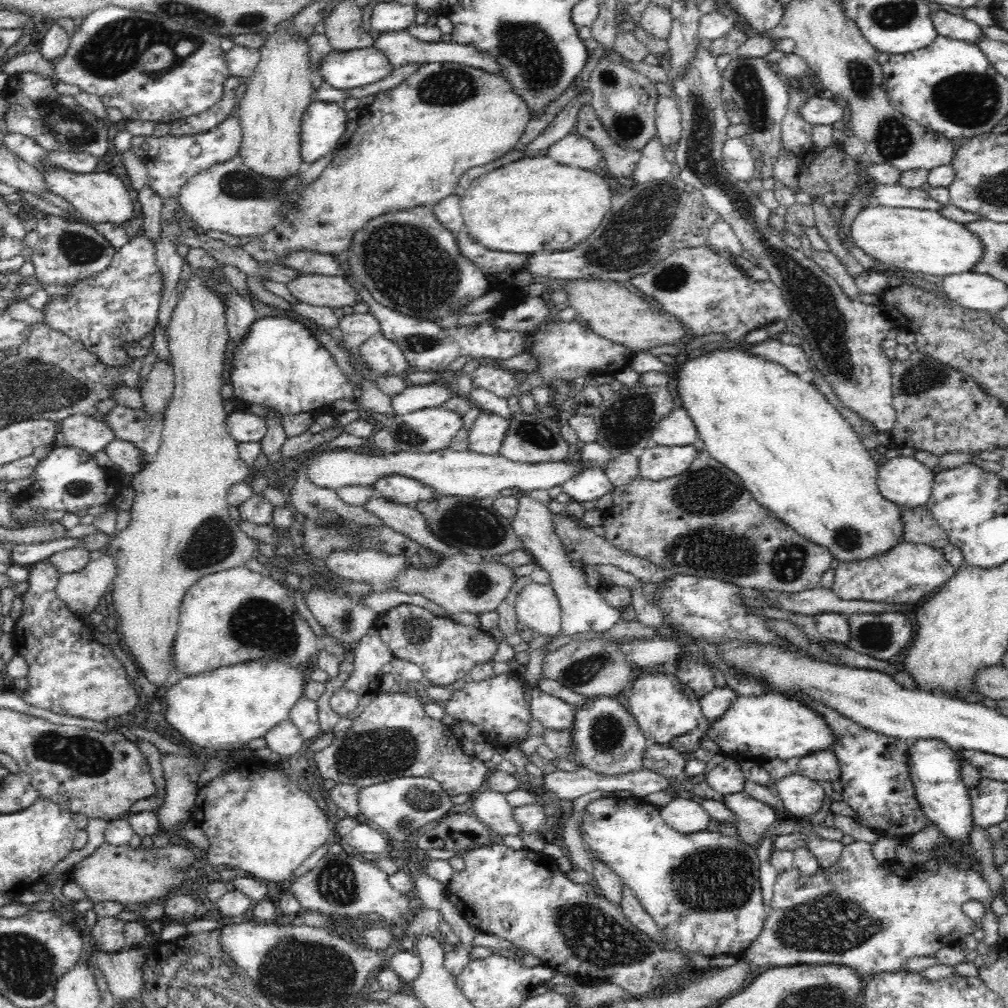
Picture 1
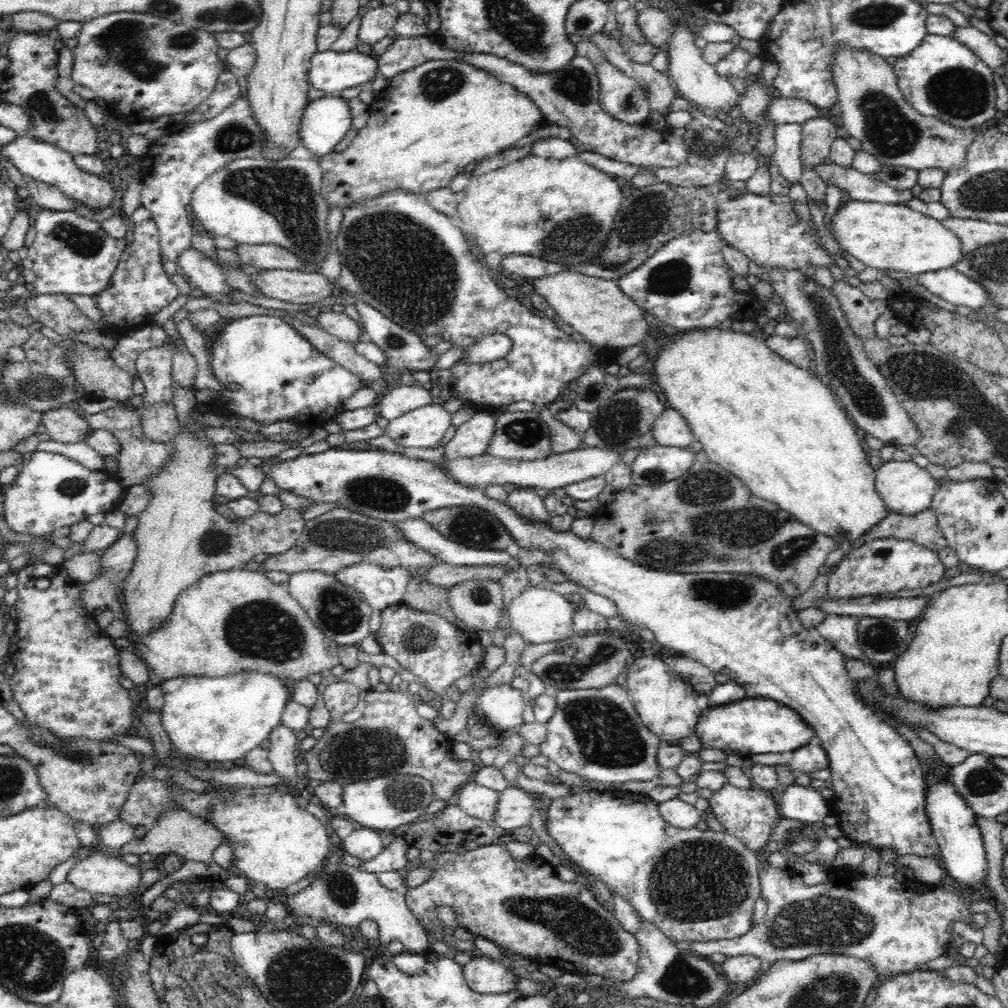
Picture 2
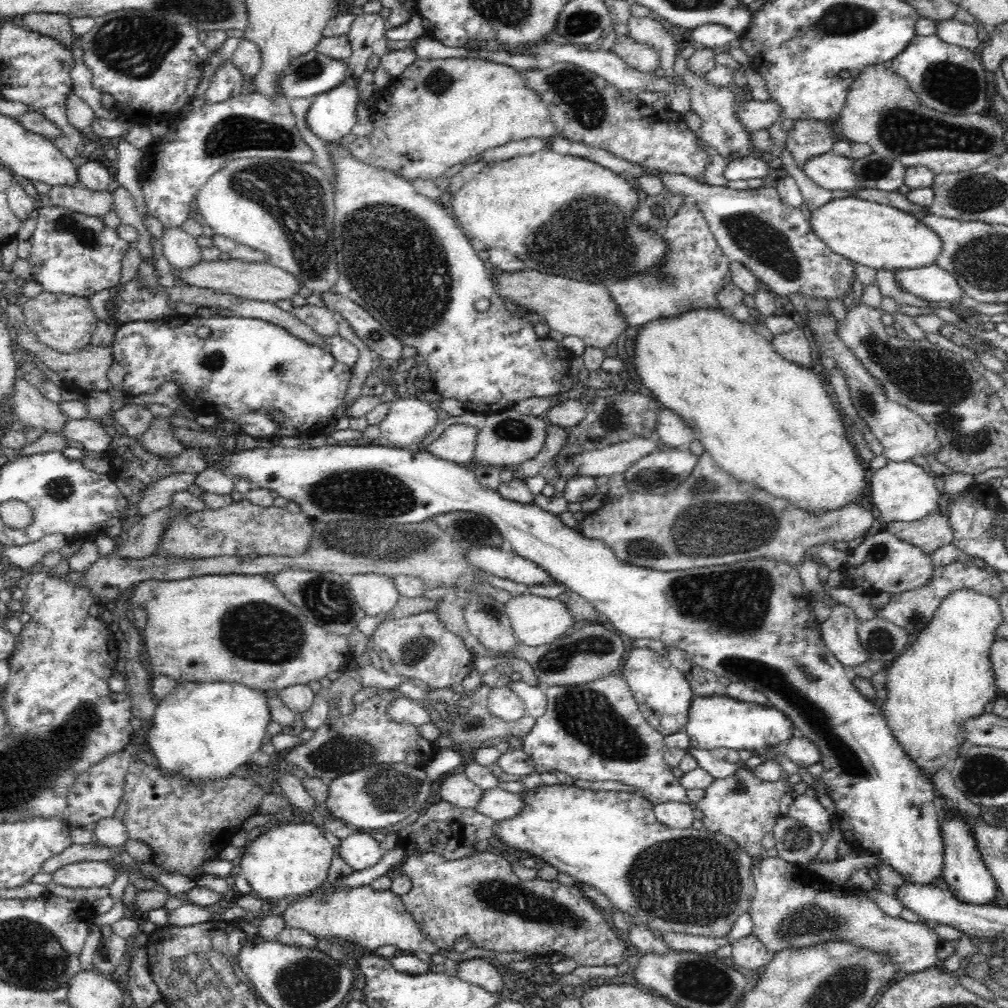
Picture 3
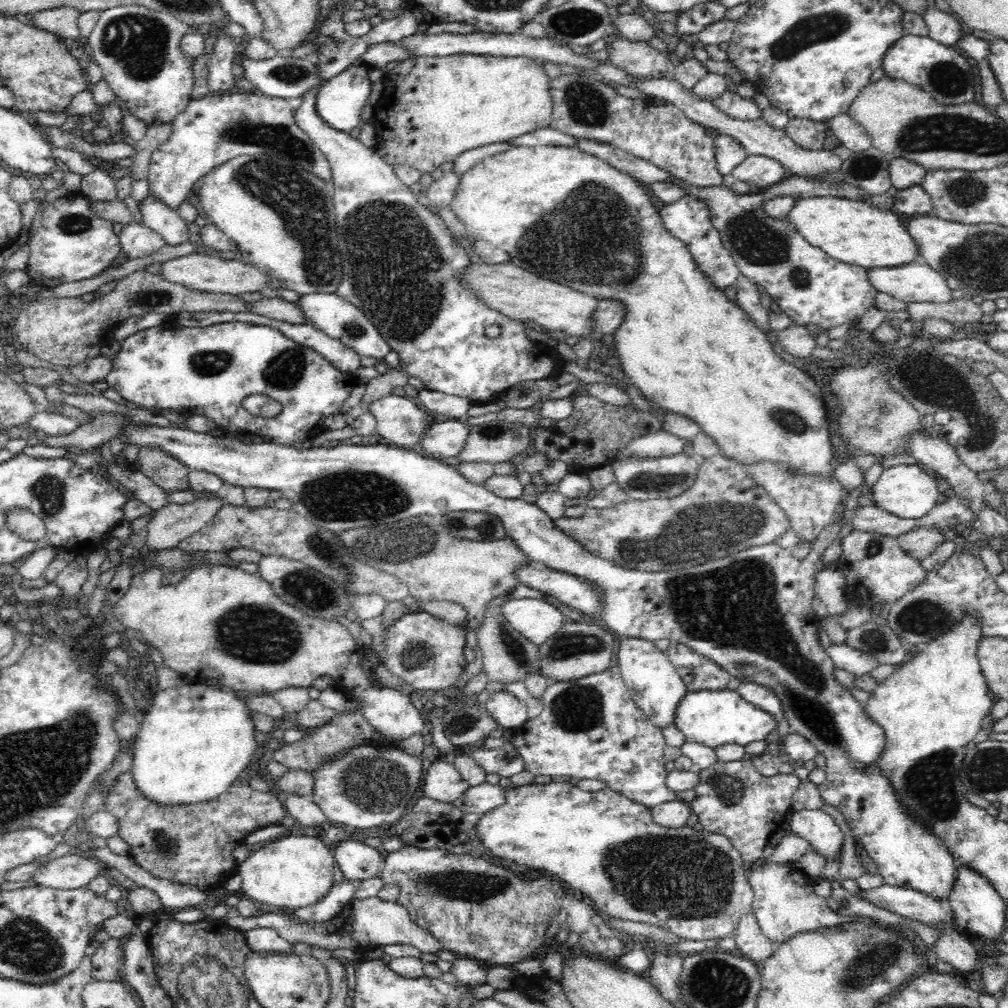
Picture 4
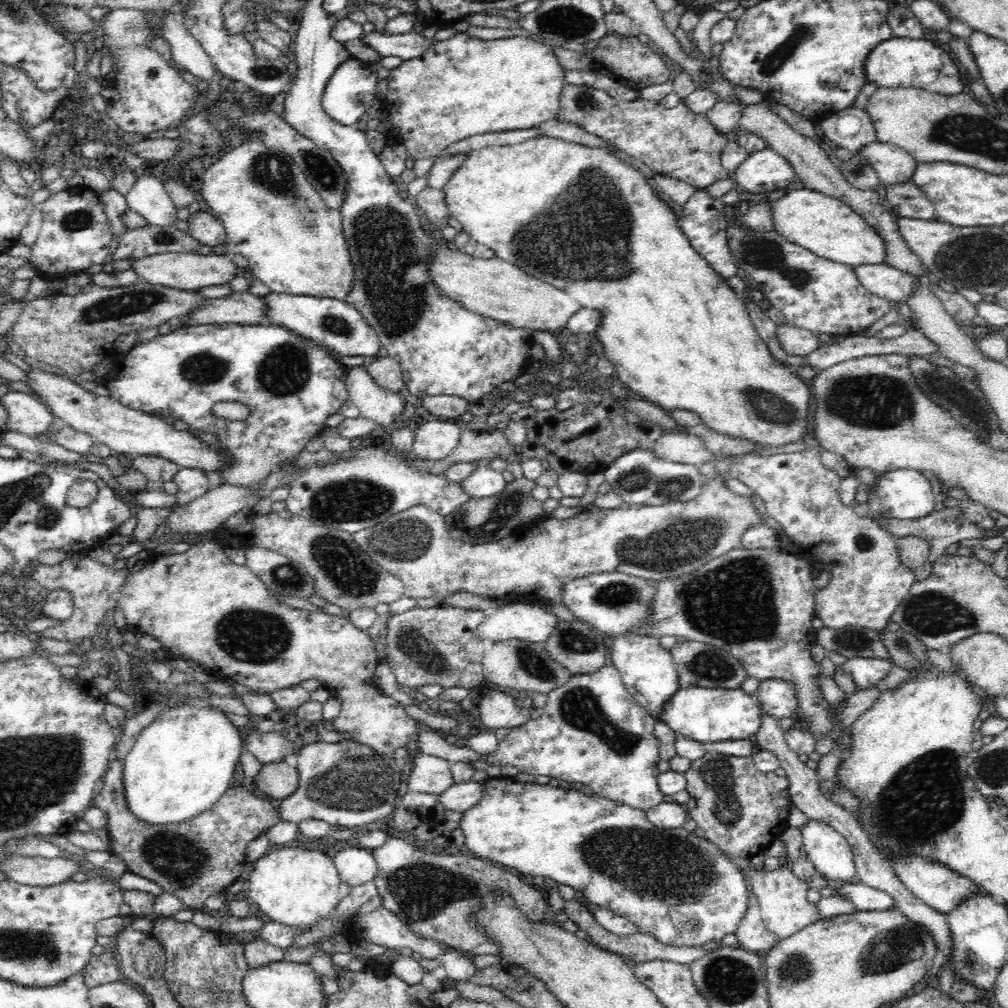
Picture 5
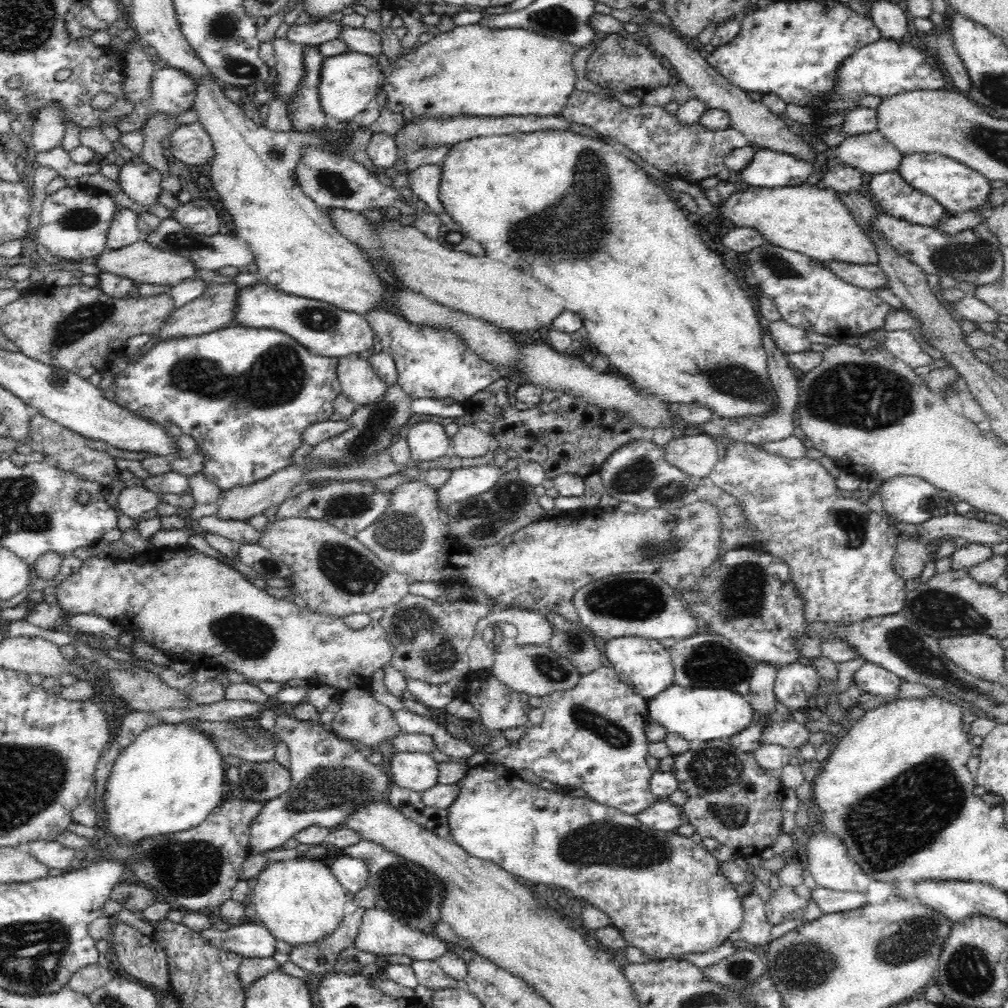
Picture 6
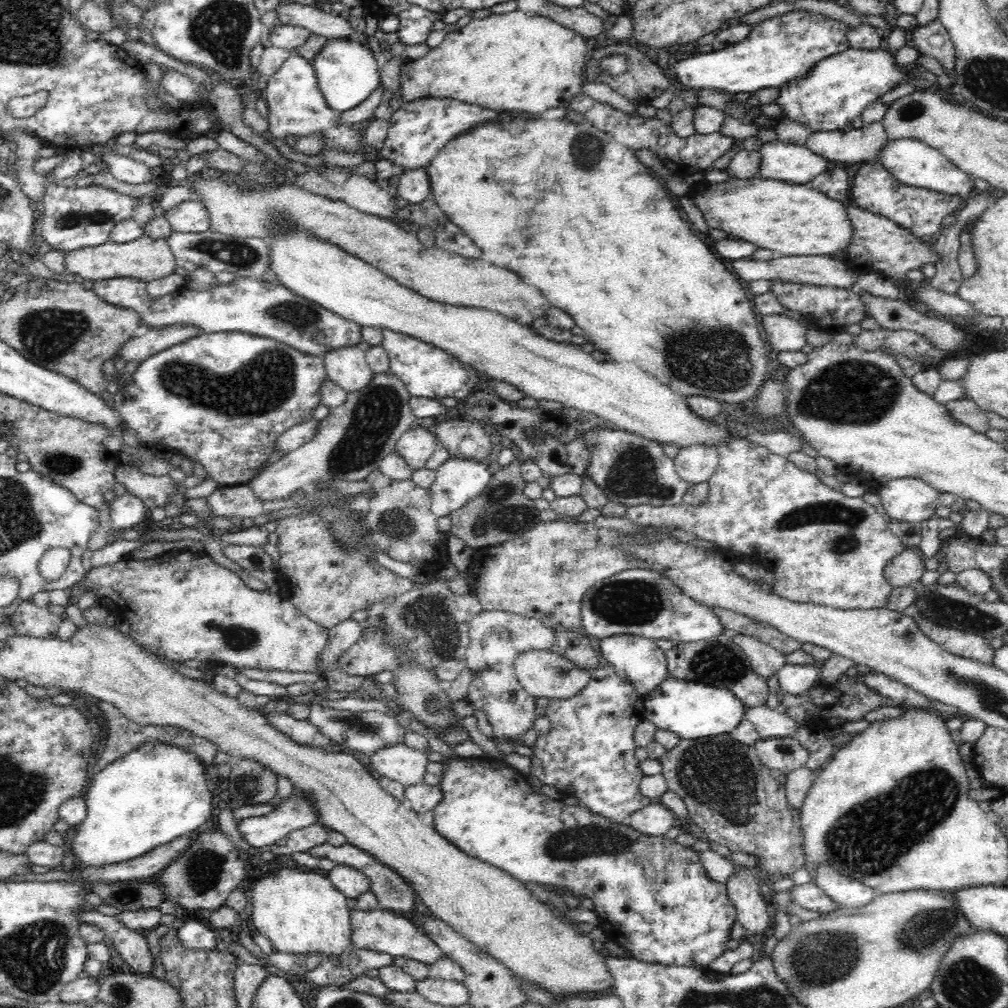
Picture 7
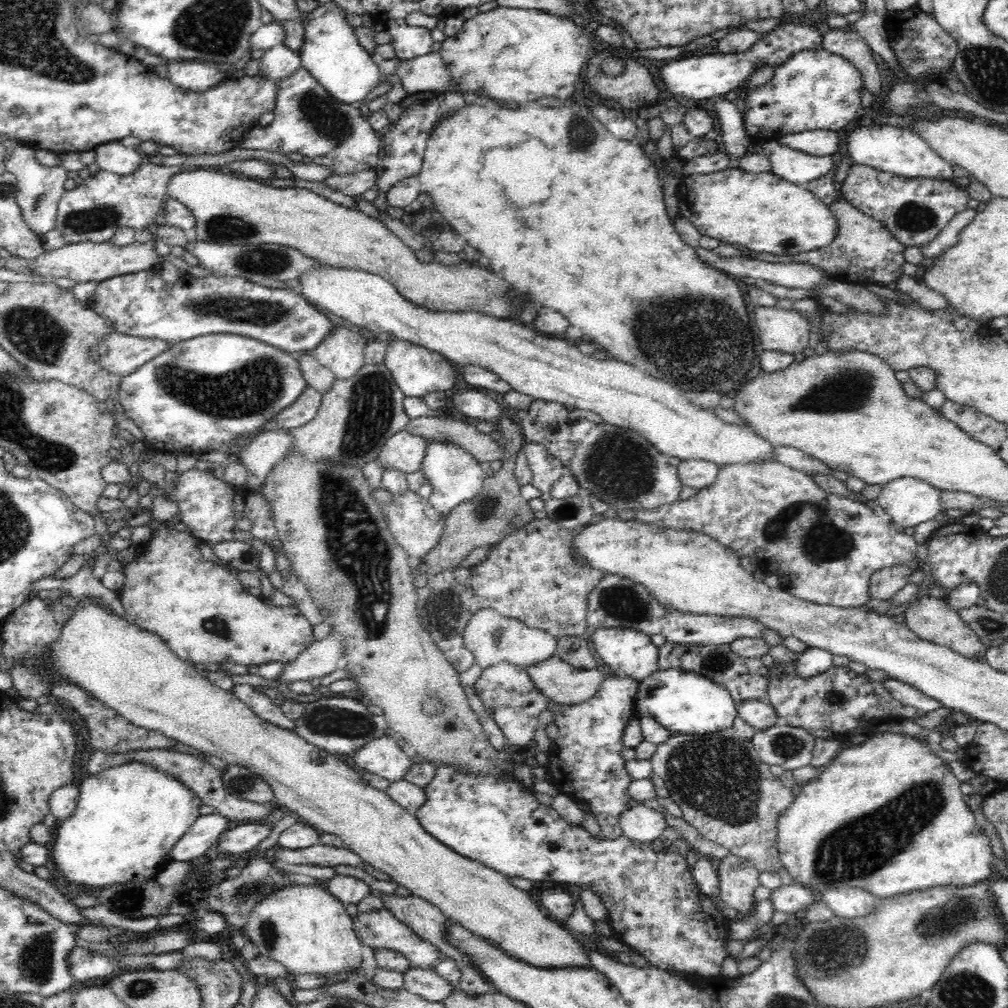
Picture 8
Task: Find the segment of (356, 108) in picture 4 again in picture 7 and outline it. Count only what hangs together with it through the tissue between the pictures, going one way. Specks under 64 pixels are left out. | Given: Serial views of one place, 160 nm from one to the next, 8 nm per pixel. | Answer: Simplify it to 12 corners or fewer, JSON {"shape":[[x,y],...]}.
{"shape":[[329,38],[311,60],[336,114],[381,84],[368,44]]}

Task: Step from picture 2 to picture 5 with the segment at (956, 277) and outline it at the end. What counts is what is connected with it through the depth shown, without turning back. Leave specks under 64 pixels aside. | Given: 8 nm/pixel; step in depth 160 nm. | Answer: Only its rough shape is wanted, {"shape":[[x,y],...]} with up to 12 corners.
{"shape":[[864,264],[855,275],[892,303],[918,290],[918,277],[887,264]]}

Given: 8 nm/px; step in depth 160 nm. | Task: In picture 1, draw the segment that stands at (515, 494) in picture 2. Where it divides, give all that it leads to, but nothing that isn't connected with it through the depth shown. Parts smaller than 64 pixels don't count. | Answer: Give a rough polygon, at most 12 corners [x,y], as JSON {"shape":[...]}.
{"shape":[[517,494],[511,520],[550,575],[565,635],[604,632],[621,619],[587,585],[542,501]]}

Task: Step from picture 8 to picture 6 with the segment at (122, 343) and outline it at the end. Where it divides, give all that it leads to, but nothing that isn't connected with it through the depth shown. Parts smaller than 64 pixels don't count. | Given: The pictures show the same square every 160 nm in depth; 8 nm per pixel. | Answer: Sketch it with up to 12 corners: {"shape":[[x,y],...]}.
{"shape":[[208,282],[172,313],[160,340],[236,325],[240,288]]}

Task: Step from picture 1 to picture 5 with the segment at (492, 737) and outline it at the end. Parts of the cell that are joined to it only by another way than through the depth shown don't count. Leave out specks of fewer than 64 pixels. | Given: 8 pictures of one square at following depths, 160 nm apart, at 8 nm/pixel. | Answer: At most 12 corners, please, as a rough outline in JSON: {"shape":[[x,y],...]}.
{"shape":[[482,689],[484,730],[527,724],[533,708],[516,706],[515,693]]}

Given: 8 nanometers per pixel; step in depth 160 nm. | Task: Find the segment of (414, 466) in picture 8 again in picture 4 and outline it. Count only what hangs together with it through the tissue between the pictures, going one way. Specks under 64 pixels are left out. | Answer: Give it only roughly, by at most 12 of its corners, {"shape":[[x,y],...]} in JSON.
{"shape":[[464,420],[432,423],[422,454],[454,462],[467,442]]}

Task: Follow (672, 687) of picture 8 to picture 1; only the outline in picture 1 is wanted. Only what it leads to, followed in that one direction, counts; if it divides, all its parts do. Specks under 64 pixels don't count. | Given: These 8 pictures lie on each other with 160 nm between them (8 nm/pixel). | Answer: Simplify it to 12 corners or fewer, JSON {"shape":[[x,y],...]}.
{"shape":[[743,691],[707,735],[721,756],[802,758],[839,740],[815,709]]}

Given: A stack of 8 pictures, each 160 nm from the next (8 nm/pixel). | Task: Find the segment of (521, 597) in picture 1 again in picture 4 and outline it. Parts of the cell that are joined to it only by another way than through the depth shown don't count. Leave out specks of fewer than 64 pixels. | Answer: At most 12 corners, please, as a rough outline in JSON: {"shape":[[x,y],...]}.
{"shape":[[508,599],[500,612],[536,646],[565,623],[542,599]]}

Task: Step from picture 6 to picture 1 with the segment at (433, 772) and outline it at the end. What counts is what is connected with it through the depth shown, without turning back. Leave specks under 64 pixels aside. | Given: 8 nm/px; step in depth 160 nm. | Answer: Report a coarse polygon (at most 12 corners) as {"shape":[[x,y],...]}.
{"shape":[[485,787],[472,812],[502,836],[520,835],[505,795]]}

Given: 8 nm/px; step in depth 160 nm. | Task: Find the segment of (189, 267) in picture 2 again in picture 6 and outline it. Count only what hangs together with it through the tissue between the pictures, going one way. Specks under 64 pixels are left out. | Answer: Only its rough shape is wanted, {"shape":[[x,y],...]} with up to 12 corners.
{"shape":[[128,157],[118,182],[148,212],[159,203],[163,177],[143,160]]}

